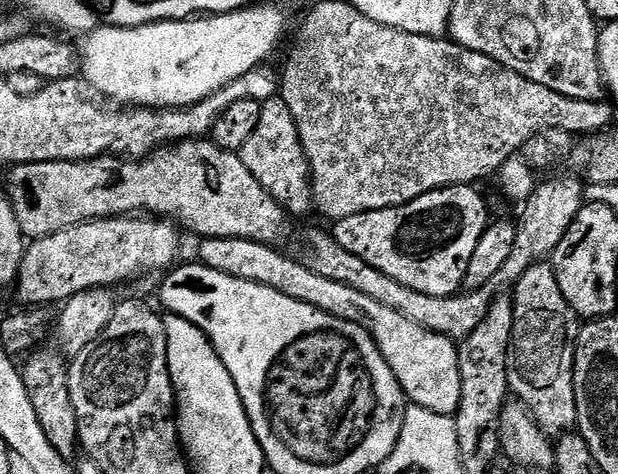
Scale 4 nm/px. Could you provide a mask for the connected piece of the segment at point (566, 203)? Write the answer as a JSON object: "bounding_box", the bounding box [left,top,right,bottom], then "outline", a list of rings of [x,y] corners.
{"bounding_box":[303,176,587,340],"outline":[[[577,176],[572,177],[553,178],[550,182],[541,180],[536,183],[533,194],[523,203],[525,211],[522,212],[521,219],[516,219],[515,244],[511,248],[511,256],[507,256],[507,264],[503,264],[503,268],[499,268],[499,272],[491,282],[480,286],[478,290],[458,292],[452,298],[436,298],[435,296],[427,296],[423,292],[415,292],[415,288],[407,288],[407,284],[399,284],[399,280],[391,280],[391,276],[387,276],[387,272],[379,272],[379,268],[375,268],[367,260],[355,256],[355,252],[347,252],[347,248],[343,248],[337,243],[336,237],[329,235],[328,238],[325,234],[317,234],[310,240],[309,251],[303,255],[303,261],[319,276],[327,276],[327,280],[335,280],[338,284],[347,284],[347,288],[355,288],[355,292],[363,292],[363,296],[371,296],[371,300],[391,308],[391,312],[399,312],[399,316],[407,319],[408,322],[414,322],[416,326],[422,326],[425,330],[436,334],[460,340],[466,338],[471,332],[475,332],[475,328],[479,324],[483,324],[483,316],[487,316],[489,304],[498,292],[516,286],[519,276],[523,276],[523,272],[527,272],[527,268],[531,268],[536,262],[546,261],[559,244],[559,240],[563,240],[563,236],[567,236],[567,228],[571,228],[575,216],[580,214],[582,205],[587,198],[587,190],[582,179]]]}

